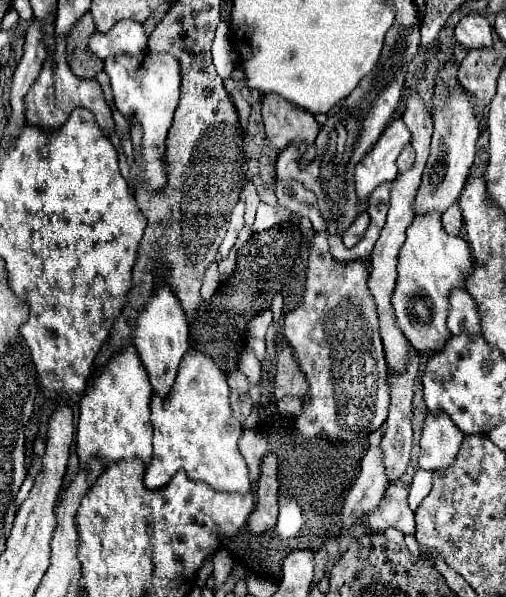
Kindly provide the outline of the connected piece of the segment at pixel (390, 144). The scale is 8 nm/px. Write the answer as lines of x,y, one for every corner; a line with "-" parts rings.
394,119
376,141
374,149
356,165
354,187
358,203
368,203
374,189
382,183
390,183
396,175
396,157
402,147
410,143
410,131
402,119

